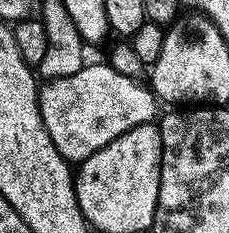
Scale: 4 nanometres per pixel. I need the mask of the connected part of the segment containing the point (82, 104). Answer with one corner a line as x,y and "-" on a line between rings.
86,64
74,74
46,81
40,87
39,101
45,127
66,162
80,164
123,132
152,123
158,117
158,97
144,81
137,81
141,80
119,72
112,64

